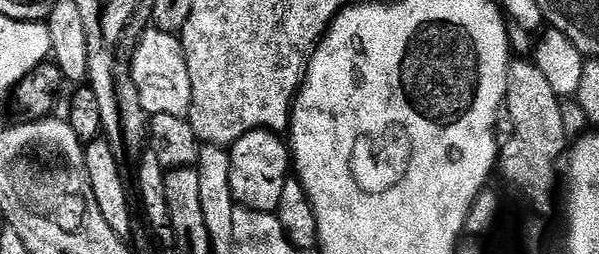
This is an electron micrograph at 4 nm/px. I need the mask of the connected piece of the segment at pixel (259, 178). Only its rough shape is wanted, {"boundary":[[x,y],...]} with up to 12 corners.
{"boundary":[[273,130],[229,147],[241,209],[277,211],[292,151]]}

